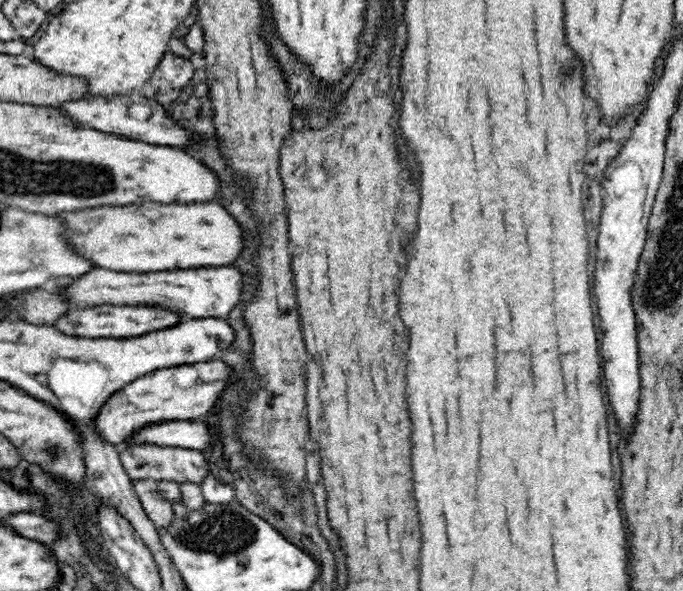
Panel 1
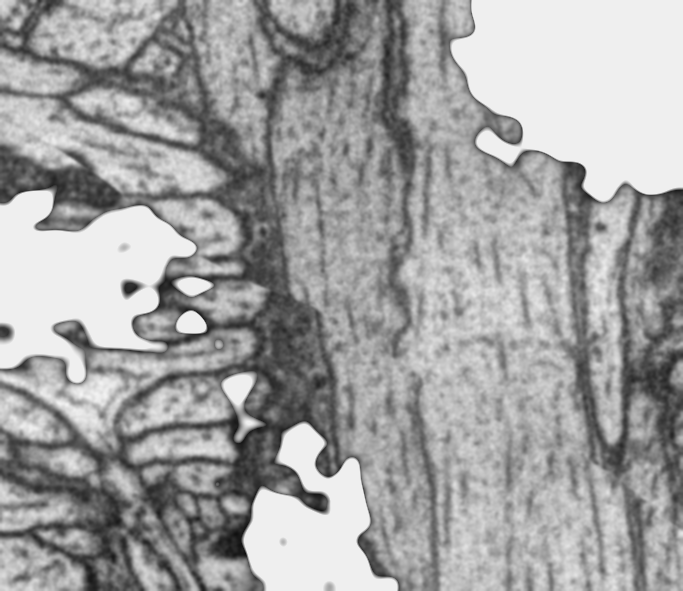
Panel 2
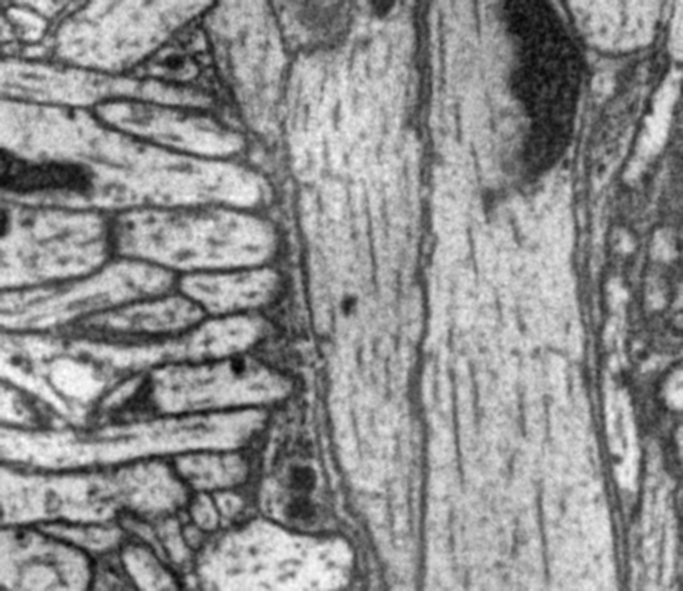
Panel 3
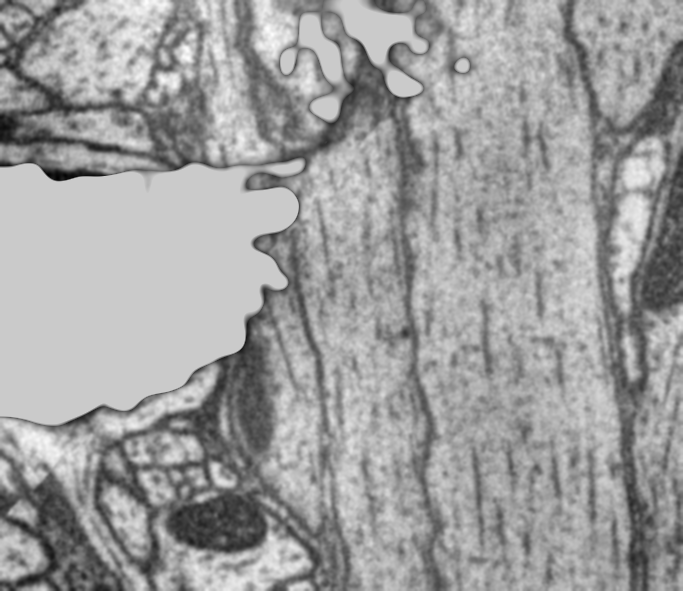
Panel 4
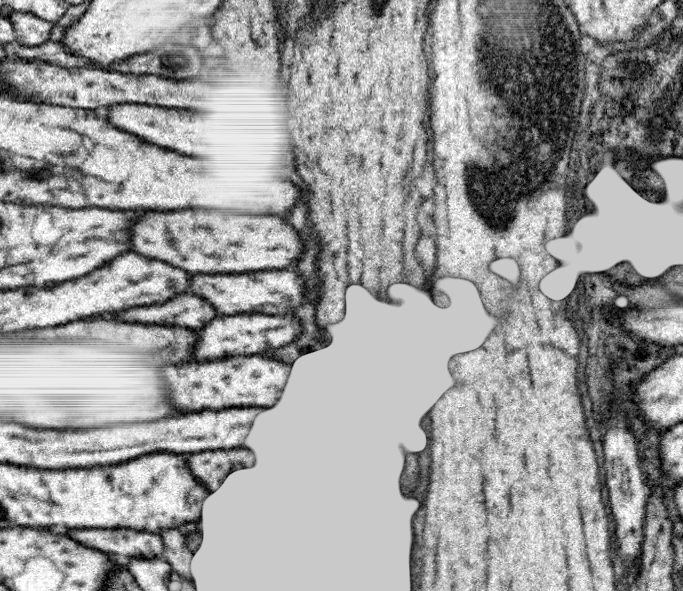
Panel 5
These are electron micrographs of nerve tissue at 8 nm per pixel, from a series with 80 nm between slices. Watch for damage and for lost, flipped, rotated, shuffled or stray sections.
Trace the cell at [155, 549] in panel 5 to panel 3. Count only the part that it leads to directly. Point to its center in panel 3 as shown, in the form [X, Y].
[90, 538]

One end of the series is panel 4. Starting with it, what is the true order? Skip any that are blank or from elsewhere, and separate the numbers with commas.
4, 1, 2, 3, 5

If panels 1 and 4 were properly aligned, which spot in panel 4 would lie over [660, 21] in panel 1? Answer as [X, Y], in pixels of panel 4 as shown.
[669, 11]

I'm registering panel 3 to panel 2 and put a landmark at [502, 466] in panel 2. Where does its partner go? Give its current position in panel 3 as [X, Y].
[488, 457]

